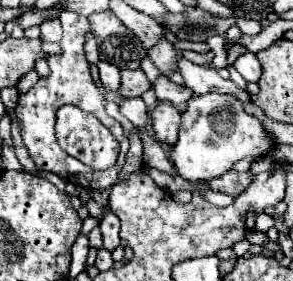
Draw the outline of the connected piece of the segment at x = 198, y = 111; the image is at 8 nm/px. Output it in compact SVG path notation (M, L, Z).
M203 94L203 96L193 96L187 104L189 106L183 112L179 140L175 142L175 146L171 150L171 160L181 178L185 178L189 182L211 180L211 178L217 178L217 176L229 172L231 166L243 158L259 158L261 154L265 154L265 156L271 154L271 150L275 146L273 138L267 134L267 130L255 116L245 112L245 106L237 96L233 96L233 94Z

